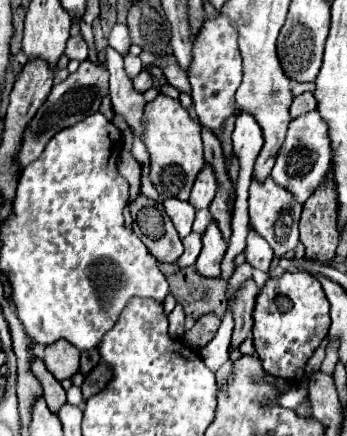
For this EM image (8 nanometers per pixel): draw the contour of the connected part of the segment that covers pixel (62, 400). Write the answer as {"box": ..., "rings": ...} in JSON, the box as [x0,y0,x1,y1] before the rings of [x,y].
{"box":[32,358,66,414],"rings":[[[36,358],[36,364],[32,364],[32,372],[36,372],[42,388],[44,388],[44,400],[48,404],[48,408],[52,408],[54,414],[58,414],[58,410],[66,404],[66,390],[60,386],[60,382],[46,370],[44,362]]]}

